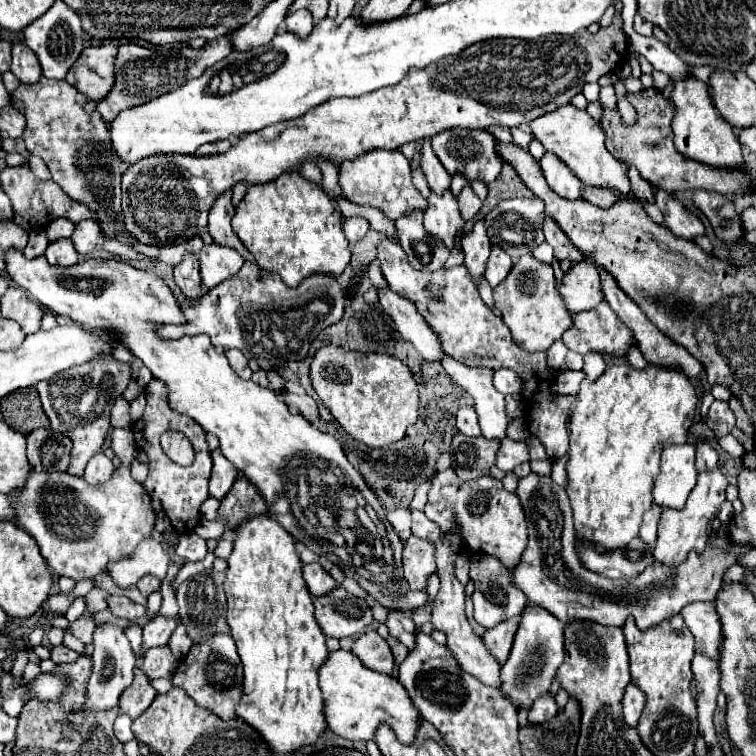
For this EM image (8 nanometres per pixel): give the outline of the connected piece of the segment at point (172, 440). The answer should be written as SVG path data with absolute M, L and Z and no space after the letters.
M166 431L162 437L160 437L160 443L162 443L162 449L164 453L178 465L192 465L194 463L194 451L192 451L192 445L190 441L186 439L184 433L178 433L178 431Z

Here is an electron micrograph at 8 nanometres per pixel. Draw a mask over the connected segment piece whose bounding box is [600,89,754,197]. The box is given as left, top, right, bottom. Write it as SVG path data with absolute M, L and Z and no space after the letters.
M642 89L640 93L628 93L628 101L634 105L638 117L634 125L624 125L618 109L608 109L602 105L602 119L600 125L606 133L606 149L626 165L632 165L638 169L640 177L648 181L650 185L664 189L664 191L694 191L694 189L706 189L716 191L722 195L746 195L746 183L752 181L752 173L742 171L730 171L730 169L714 169L708 165L702 165L698 161L692 161L684 155L680 155L674 149L672 143L672 129L670 121L674 117L674 107L670 105L670 99L662 97L656 89Z

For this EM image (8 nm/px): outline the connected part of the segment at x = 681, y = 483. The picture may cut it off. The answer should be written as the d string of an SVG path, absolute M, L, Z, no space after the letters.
M690 443L664 449L660 471L652 489L656 505L670 509L682 509L686 505L686 499L696 485L694 455L696 449Z

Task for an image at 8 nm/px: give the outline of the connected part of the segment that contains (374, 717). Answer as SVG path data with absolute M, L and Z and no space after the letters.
M340 649L330 653L328 661L320 669L320 689L324 695L328 727L338 737L348 741L370 741L374 739L376 729L386 723L404 745L410 745L416 739L422 717L418 709L414 709L414 703L406 689L402 689L398 677L364 667L352 651Z

